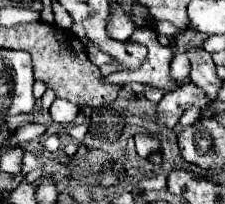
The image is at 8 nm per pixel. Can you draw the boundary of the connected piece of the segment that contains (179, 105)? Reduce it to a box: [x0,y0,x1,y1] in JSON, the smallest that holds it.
[157,83,209,127]

